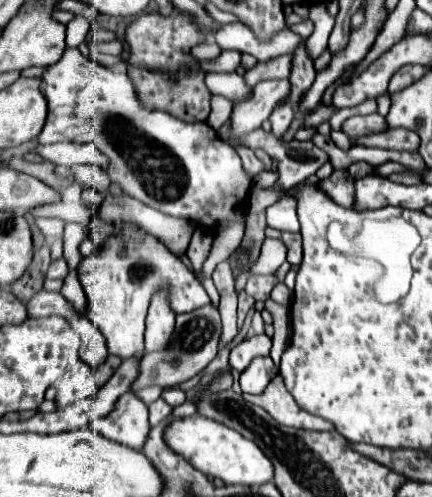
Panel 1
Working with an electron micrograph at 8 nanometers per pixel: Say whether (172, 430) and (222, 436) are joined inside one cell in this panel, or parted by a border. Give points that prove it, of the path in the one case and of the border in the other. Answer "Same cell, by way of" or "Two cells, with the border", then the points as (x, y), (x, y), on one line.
Same cell, by way of (197, 433)

